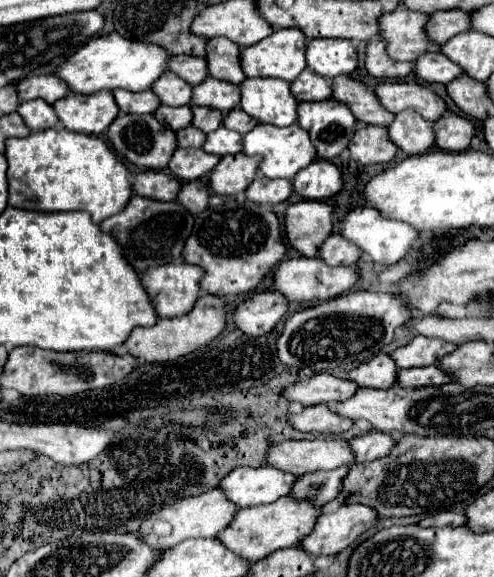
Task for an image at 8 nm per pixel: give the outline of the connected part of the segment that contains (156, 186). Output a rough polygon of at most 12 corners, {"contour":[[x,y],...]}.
{"contour":[[147,170],[135,176],[133,190],[153,200],[175,200],[181,180]]}

